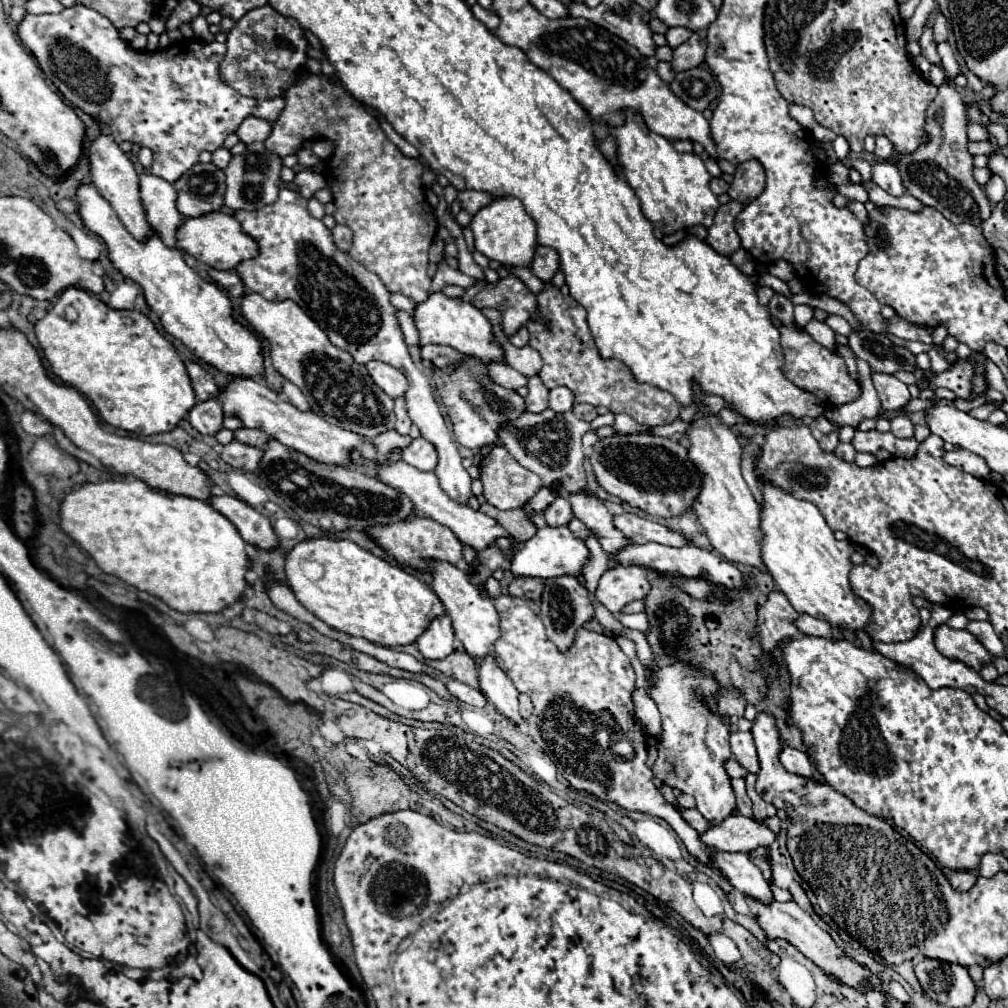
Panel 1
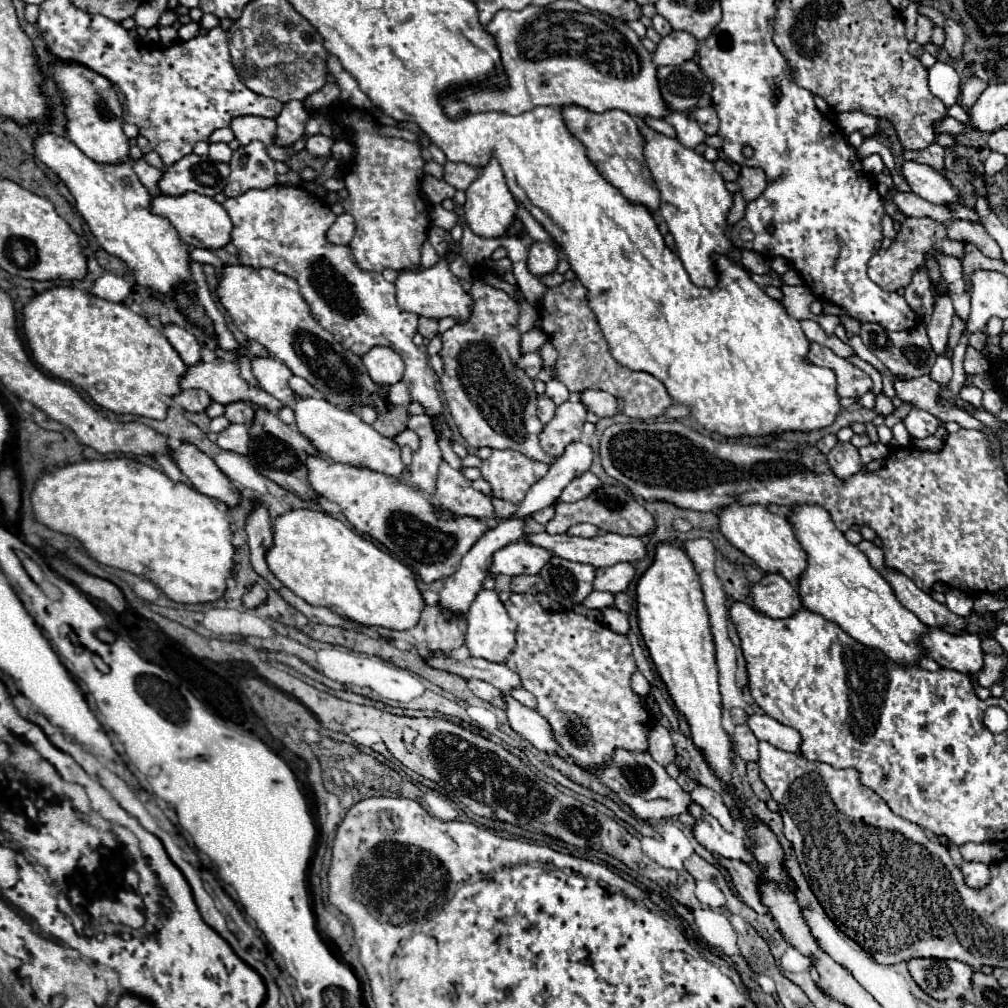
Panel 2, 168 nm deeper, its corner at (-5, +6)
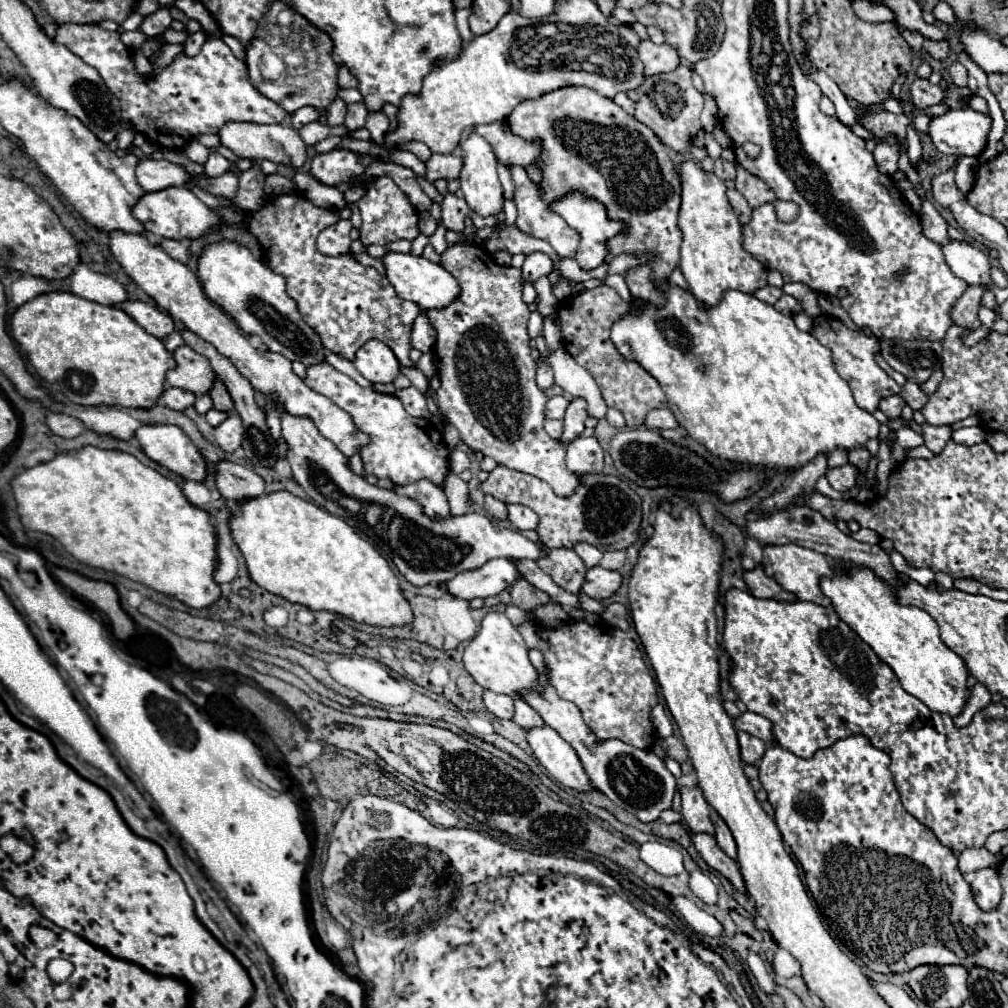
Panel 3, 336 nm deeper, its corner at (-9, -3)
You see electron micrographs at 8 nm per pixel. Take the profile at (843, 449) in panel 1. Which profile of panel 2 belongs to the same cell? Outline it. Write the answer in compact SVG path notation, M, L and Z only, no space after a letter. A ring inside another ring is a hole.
M838 442L828 452L828 464L832 466L832 470L838 478L848 478L862 468L858 448L852 446L850 442Z

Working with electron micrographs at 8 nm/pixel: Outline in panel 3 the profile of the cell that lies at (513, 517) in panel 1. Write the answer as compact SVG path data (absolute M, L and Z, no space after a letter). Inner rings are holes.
M486 495L486 499L484 499L484 507L486 507L488 515L494 517L494 519L506 519L506 517L508 517L508 513L506 513L506 505L504 505L502 501L494 499L492 495Z

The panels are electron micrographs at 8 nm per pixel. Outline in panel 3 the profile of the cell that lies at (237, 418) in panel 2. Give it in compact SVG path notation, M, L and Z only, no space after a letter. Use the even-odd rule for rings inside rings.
M214 379L208 395L210 395L212 401L214 401L214 409L218 409L218 411L232 411L234 403L232 403L228 391L226 391L226 385L222 385L222 381Z

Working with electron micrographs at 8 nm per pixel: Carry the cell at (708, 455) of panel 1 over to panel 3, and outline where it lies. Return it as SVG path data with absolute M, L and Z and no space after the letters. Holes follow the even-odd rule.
M768 545L764 547L764 559L762 565L770 577L774 577L786 591L794 593L802 601L812 601L822 607L830 607L830 599L822 595L820 591L820 579L822 577L834 577L834 571L830 569L826 557L822 553L816 553L806 547L798 545Z

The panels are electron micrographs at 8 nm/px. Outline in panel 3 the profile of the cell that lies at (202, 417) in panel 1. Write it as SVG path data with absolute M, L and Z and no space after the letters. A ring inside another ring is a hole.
M174 387L164 389L164 393L160 395L160 403L176 411L184 411L186 407L192 407L194 399L196 399L194 393L186 393L184 389L174 389Z

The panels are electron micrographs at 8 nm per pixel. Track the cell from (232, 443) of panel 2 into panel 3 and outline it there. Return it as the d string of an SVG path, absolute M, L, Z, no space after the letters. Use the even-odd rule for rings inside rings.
M230 415L218 427L214 427L214 437L224 451L238 449L242 443L242 419Z

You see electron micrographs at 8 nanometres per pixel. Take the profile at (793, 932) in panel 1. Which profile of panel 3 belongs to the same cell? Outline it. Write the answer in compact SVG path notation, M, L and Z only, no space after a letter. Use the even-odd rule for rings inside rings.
M688 829L688 835L690 835L694 847L698 849L700 857L702 857L712 869L716 869L718 873L722 873L738 891L744 893L746 889L744 889L744 881L742 881L738 863L732 861L732 859L716 845L714 835L710 835L710 833L694 833L694 831L690 831L690 829Z

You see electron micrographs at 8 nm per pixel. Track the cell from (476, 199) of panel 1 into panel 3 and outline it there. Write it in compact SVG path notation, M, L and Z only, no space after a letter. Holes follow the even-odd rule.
M430 155L426 165L426 179L458 179L458 173L462 169L462 159L456 155Z

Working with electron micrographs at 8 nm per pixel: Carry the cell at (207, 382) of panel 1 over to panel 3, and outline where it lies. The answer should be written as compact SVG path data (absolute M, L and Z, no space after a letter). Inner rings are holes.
M126 299L122 303L114 303L112 307L128 313L144 331L148 331L150 335L154 335L158 339L162 339L174 331L174 321L164 311L160 311L156 305Z

